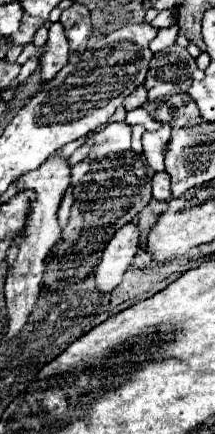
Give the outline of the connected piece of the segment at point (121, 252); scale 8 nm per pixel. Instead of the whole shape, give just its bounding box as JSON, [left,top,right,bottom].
[96,225,140,293]

